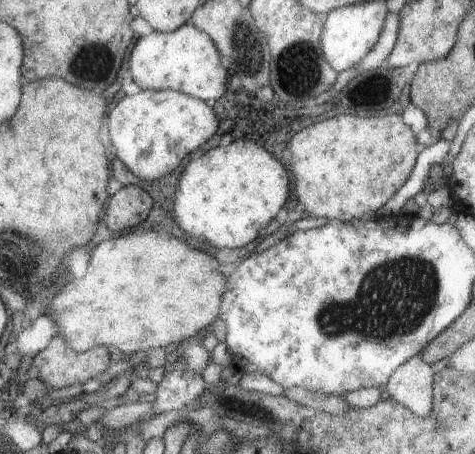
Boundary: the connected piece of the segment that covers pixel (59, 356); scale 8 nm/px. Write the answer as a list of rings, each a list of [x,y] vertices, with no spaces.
[[[54,335],[47,346],[33,356],[33,363],[39,369],[39,377],[51,388],[62,388],[83,384],[96,378],[112,363],[107,347],[93,347],[76,353],[60,335]]]

